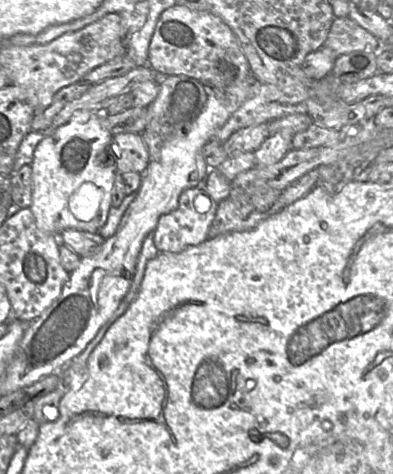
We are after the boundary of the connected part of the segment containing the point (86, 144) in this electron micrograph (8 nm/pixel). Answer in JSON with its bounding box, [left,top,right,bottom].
[30,111,116,237]

